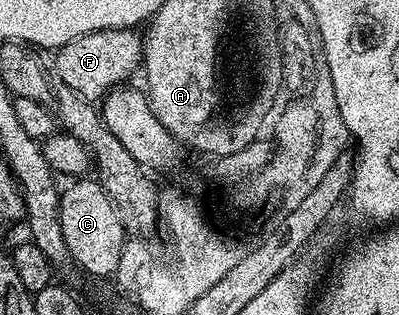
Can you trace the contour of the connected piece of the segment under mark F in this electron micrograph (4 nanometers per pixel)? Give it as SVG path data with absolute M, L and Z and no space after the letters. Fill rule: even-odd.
M104 29L89 32L71 40L56 52L53 59L56 72L67 87L88 101L104 98L109 89L120 86L142 64L144 38L133 29Z

